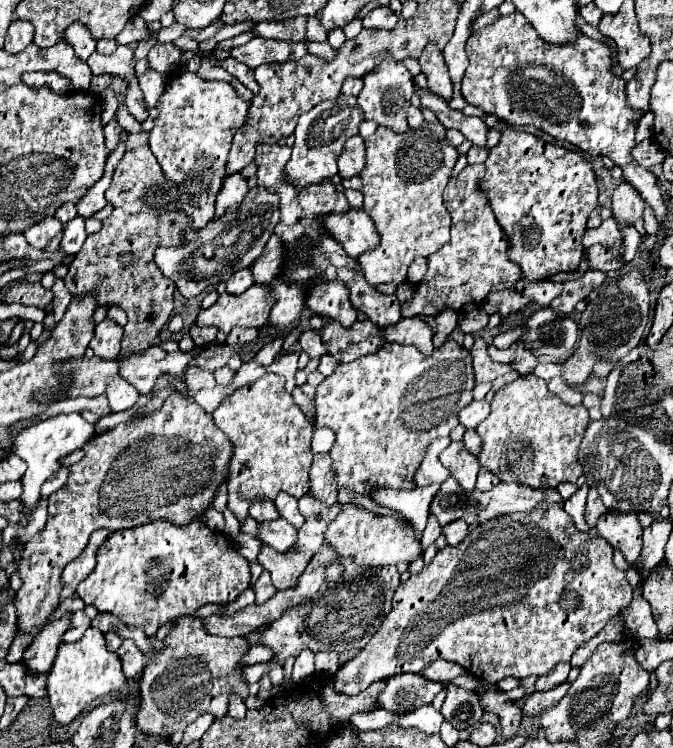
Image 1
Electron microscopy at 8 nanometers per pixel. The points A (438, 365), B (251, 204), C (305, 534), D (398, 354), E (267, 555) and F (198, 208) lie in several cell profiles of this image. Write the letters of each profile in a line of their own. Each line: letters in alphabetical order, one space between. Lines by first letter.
A D
B
C E
F

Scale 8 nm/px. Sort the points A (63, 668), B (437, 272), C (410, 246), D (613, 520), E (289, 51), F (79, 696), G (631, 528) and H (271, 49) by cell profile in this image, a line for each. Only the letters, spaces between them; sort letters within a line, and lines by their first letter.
A F
B
C
D G
E H

